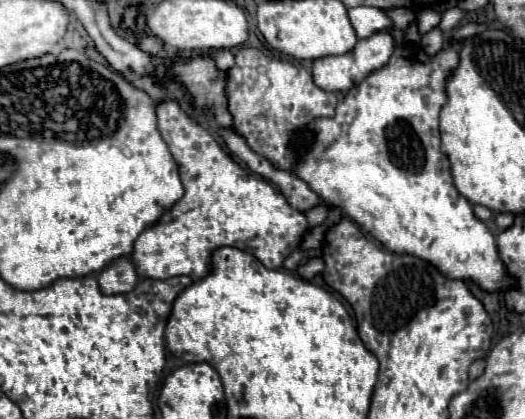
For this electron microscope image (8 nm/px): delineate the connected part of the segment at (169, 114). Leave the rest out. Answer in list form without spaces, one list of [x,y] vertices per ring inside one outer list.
[[[175,99],[157,105],[157,121],[159,133],[179,167],[185,195],[137,237],[131,253],[137,275],[149,279],[189,275],[197,281],[207,275],[211,253],[223,245],[249,251],[267,269],[281,269],[309,227],[305,215],[289,207],[271,183],[255,179],[239,167]]]

